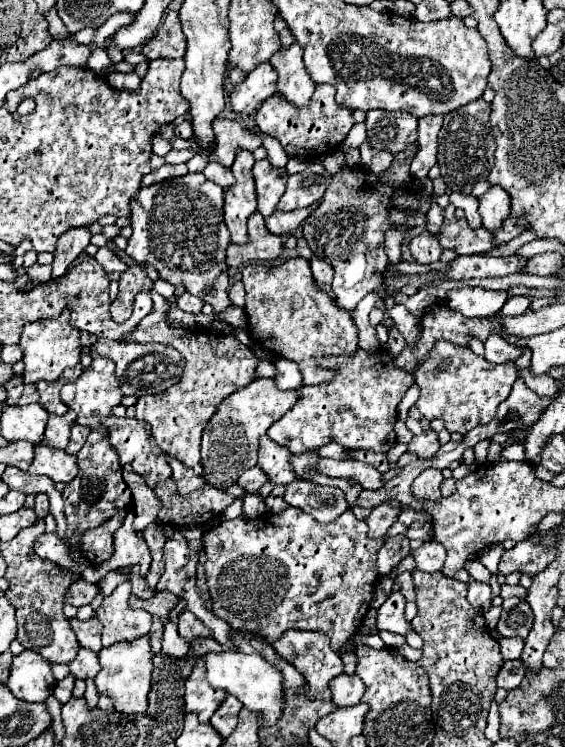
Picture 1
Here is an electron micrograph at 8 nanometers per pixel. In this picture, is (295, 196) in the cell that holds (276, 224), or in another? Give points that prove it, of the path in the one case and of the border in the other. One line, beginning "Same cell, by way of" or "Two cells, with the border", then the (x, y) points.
Two cells, with the border (277, 209), (280, 209), (281, 211), (291, 212), (313, 206), (316, 202), (320, 202)

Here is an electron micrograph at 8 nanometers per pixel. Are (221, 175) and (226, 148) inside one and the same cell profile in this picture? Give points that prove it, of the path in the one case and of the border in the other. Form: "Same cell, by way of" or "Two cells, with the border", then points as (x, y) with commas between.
Two cells, with the border (211, 159), (216, 160), (216, 162), (219, 162), (221, 165), (223, 165), (223, 167), (231, 168)

